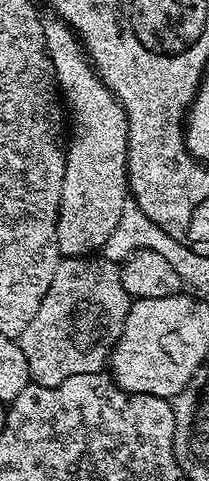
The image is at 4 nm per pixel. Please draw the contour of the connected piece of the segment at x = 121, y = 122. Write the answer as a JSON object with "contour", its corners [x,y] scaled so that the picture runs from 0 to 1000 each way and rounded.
{"contour":[[[263,35],[211,37],[206,75],[244,133],[263,146],[263,168],[316,237],[330,241],[330,287],[311,297],[321,333],[311,335],[311,376],[292,376],[292,418],[282,449],[263,476],[263,501],[282,511],[287,532],[416,534],[469,514],[493,514],[531,497],[531,486],[569,472],[589,455],[589,437],[617,430],[617,391],[598,370],[608,351],[608,258],[589,243],[589,225],[565,220],[545,204],[522,202],[507,187],[483,185],[474,158],[407,121],[407,108],[368,87],[364,75],[330,69],[316,54],[292,52]]]}

